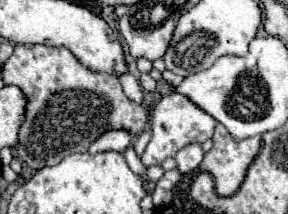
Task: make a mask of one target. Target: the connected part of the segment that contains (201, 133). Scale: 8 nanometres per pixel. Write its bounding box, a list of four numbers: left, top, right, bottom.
[141,93,217,167]

